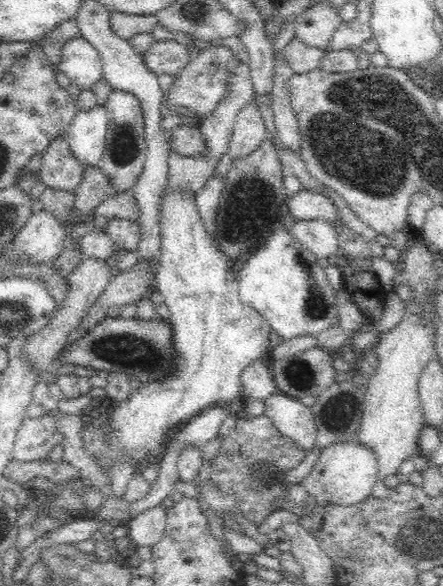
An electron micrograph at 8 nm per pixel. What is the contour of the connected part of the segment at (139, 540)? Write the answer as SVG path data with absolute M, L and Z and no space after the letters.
M165 503L155 506L152 510L136 516L132 522L126 524L129 539L140 546L153 547L162 540L168 524L168 508Z

